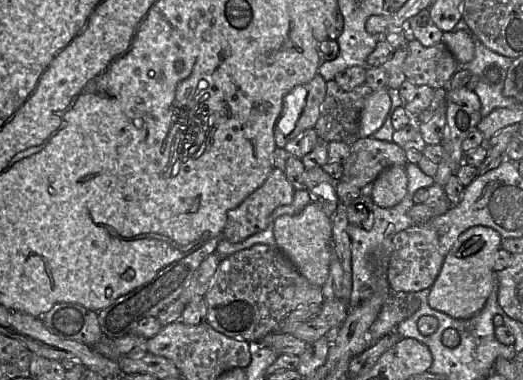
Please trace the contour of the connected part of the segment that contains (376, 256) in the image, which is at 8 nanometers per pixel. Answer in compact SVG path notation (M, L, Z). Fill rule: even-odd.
M407 162L406 173L408 176L408 189L404 199L392 208L382 208L373 202L371 212L374 224L371 230L366 231L362 227L348 224L347 233L351 241L351 267L352 267L352 290L348 305L356 306L369 298L374 291L378 280L387 277L390 258L393 252L394 236L415 223L409 216L409 211L414 205L413 197L420 188L428 188L435 184L433 177L426 175L416 164Z

